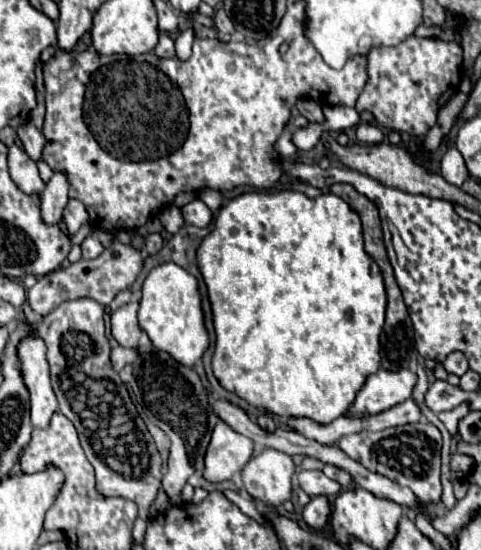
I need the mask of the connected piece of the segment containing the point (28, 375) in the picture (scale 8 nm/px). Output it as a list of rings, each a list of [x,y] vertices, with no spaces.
[[[37,334],[21,342],[19,360],[23,380],[31,392],[31,422],[35,428],[47,428],[51,416],[57,412],[57,398],[49,382],[49,364],[45,360],[45,344]]]

